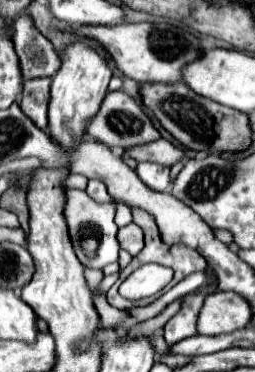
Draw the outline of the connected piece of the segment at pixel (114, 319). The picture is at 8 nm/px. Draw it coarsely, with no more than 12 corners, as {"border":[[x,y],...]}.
{"border":[[95,295],[97,313],[105,327],[121,329],[129,319],[111,307],[105,295]]}

